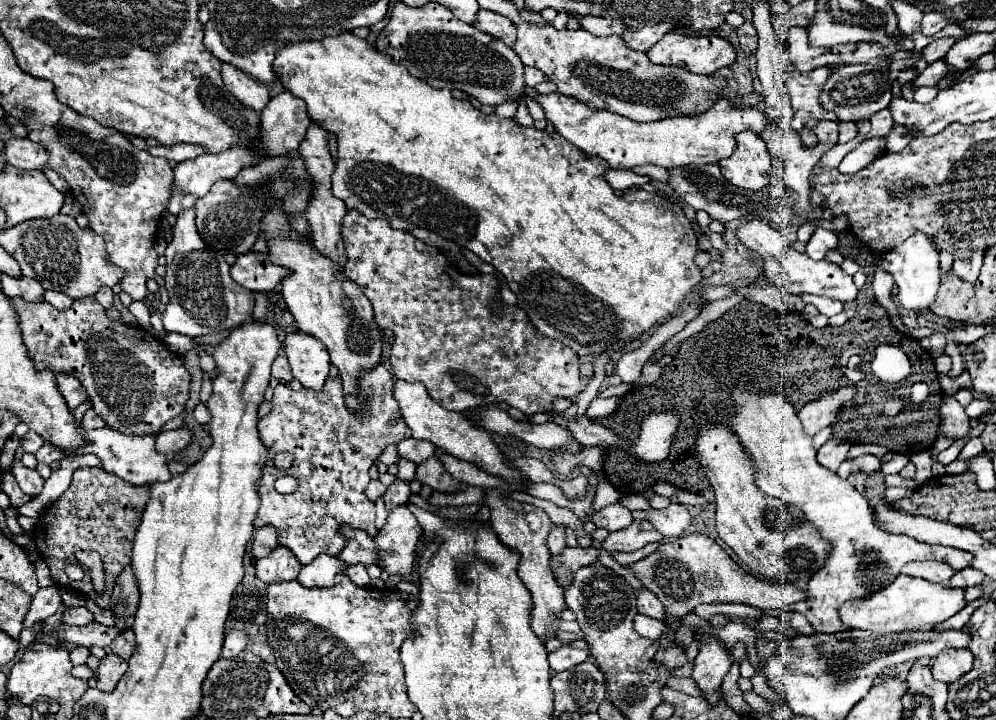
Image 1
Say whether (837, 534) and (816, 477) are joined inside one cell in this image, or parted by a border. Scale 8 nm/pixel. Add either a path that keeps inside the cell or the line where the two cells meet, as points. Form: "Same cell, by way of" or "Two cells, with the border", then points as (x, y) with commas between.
Same cell, by way of (837, 506)

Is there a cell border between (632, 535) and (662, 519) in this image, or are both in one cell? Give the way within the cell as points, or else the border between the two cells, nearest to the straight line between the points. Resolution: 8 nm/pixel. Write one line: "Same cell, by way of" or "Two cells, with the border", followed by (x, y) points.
Two cells, with the border (634, 519), (645, 519), (646, 521), (652, 522), (654, 529), (657, 529), (665, 537), (665, 540)

